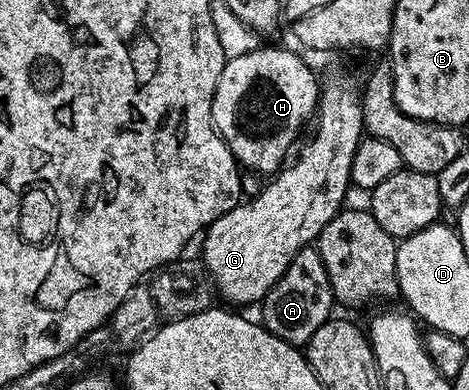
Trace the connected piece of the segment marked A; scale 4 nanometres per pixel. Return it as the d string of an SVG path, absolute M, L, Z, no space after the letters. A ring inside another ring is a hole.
M313 245L306 246L292 260L292 264L276 280L276 284L268 291L266 297L260 303L262 309L261 325L266 327L280 340L284 340L289 346L305 347L306 342L332 317L330 310L336 306L336 299L332 292L332 284L328 280L328 272L324 268L324 260L320 252Z

